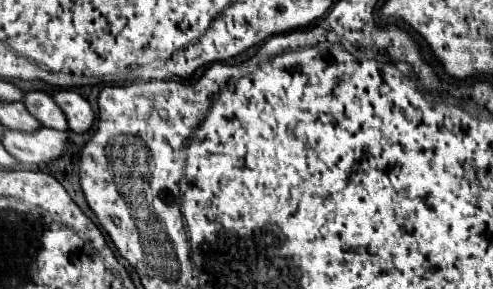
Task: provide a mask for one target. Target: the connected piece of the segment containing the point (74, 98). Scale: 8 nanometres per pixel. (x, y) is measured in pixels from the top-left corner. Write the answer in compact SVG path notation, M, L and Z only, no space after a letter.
M57 91L53 95L53 99L63 109L63 113L67 115L69 129L73 129L75 133L85 133L93 127L95 113L93 113L91 105L79 93L75 93L75 91Z

